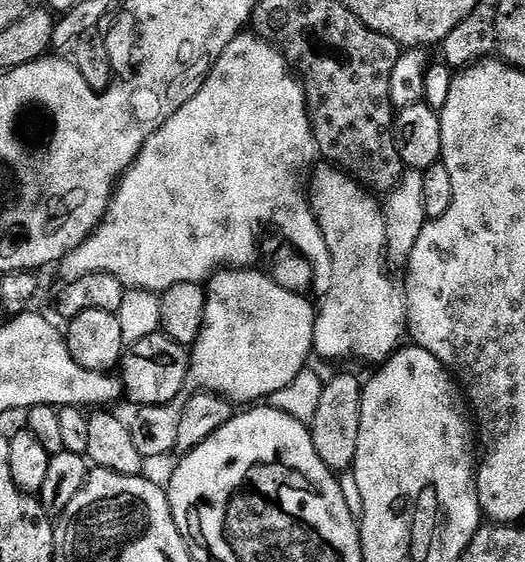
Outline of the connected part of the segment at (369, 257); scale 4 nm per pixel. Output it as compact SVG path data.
M330 163L318 164L309 177L308 197L311 200L311 209L314 211L318 225L321 227L322 235L325 237L325 243L328 251L327 265L331 267L331 275L329 277L329 289L325 293L322 303L316 308L314 321L314 354L325 359L344 359L357 358L361 361L375 361L374 363L382 363L387 360L400 346L401 337L406 334L407 321L407 305L406 297L403 294L402 288L395 284L383 273L387 269L386 264L386 249L387 249L387 224L385 223L382 202L369 190L366 186L359 184L354 177L348 176L343 170L336 168Z

